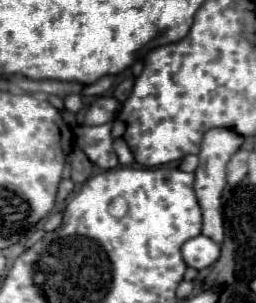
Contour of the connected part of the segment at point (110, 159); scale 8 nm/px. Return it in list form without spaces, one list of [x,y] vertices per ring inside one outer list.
[[[114,120],[101,126],[79,126],[75,130],[75,144],[89,156],[93,164],[103,170],[119,166],[111,138],[113,122]]]

